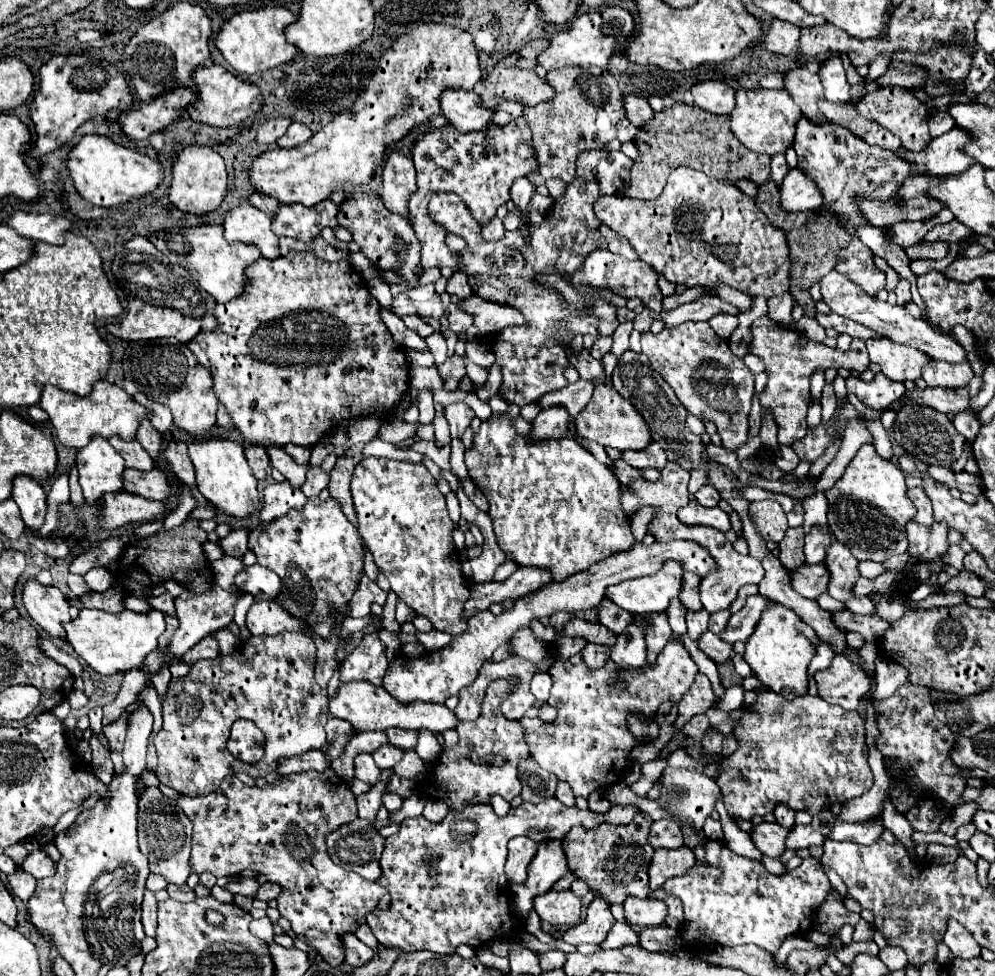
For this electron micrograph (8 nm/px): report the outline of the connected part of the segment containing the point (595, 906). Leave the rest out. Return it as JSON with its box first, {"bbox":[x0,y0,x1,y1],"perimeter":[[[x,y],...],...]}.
{"bbox":[562,898,614,944],"perimeter":[[[594,898],[594,902],[586,910],[586,920],[580,924],[570,926],[564,934],[562,940],[568,944],[600,944],[608,930],[614,926],[614,916],[610,912],[610,904],[602,898]]]}

